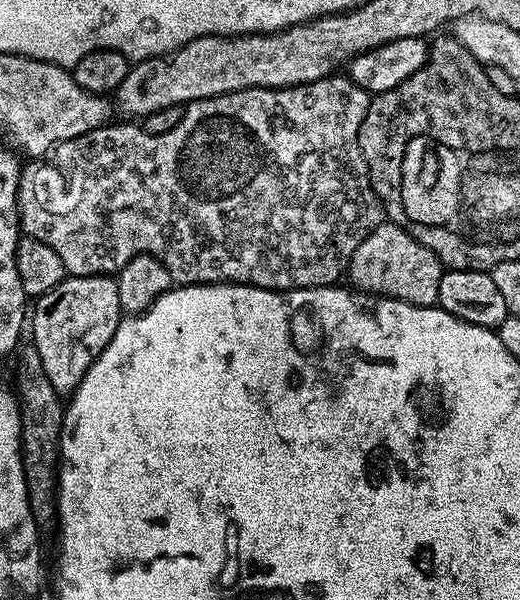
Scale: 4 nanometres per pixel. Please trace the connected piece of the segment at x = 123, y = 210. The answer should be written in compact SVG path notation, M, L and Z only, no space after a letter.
M340 73L327 75L324 79L318 81L310 81L303 83L297 87L251 87L250 89L242 89L234 93L226 93L225 95L215 95L209 99L199 99L184 107L184 116L182 121L178 121L178 125L174 125L174 129L170 129L170 133L162 133L161 135L151 135L144 131L143 126L134 124L132 121L120 121L124 123L109 122L103 127L94 129L90 133L82 133L82 137L74 137L70 141L62 141L58 145L54 145L49 149L47 155L37 158L33 167L25 166L20 177L20 192L16 198L16 204L20 206L20 229L27 238L37 239L46 245L50 245L50 249L54 249L58 253L58 257L62 257L62 265L68 275L112 275L118 273L126 265L126 261L130 261L136 255L153 255L158 261L162 261L162 265L166 265L166 269L170 269L170 277L173 284L191 285L193 283L244 283L247 287L264 287L268 291L290 291L297 287L330 287L337 282L339 275L345 274L348 263L352 259L352 254L358 249L358 245L362 245L362 241L369 235L372 230L382 221L382 204L380 198L374 193L372 182L368 176L368 166L362 157L362 149L358 141L358 133L362 121L368 112L368 104L370 95L365 88L360 87L353 79L345 77Z

